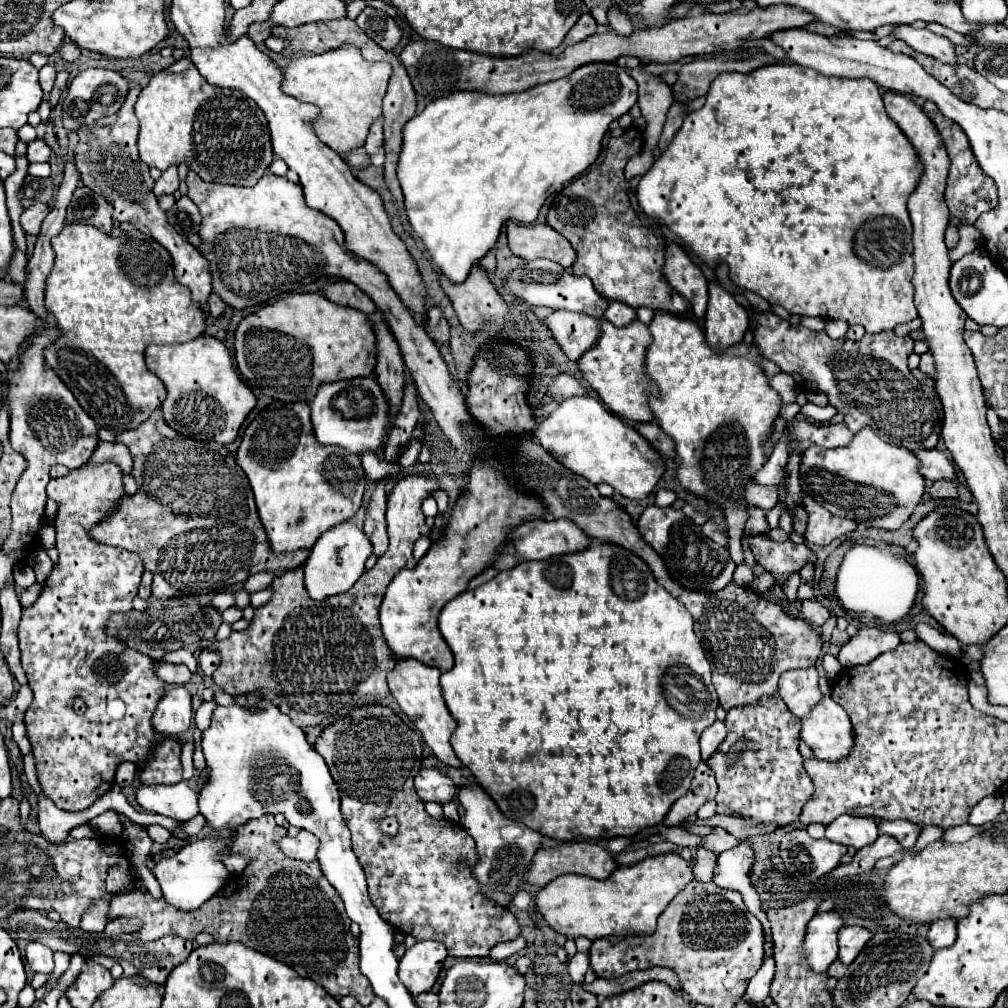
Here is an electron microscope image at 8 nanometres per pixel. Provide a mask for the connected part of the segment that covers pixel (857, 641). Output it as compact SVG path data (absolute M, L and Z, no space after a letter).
M860 628L856 636L852 636L840 650L838 662L844 668L862 666L878 658L880 654L894 650L900 644L900 636L896 632L886 632L880 628Z

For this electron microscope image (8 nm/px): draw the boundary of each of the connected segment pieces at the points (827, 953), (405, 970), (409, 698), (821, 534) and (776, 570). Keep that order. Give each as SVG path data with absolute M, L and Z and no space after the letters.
M818 912L806 930L804 952L814 972L826 972L838 956L838 930L844 920L838 912Z
M434 940L416 942L406 950L406 954L400 958L398 976L414 998L434 986L446 956L446 948Z
M404 658L398 660L396 666L392 668L392 672L388 674L388 686L392 696L396 698L396 702L400 704L400 708L406 712L406 716L410 718L410 722L414 724L414 728L420 732L422 740L432 748L432 752L438 756L438 760L442 760L448 766L456 766L460 768L460 760L456 758L452 746L450 746L450 734L456 728L456 720L450 714L442 688L440 688L440 670L424 666L418 660L412 658Z
M802 498L802 506L808 512L808 526L806 526L804 538L812 544L818 544L818 546L830 544L836 538L848 532L854 532L858 528L854 520L834 516L832 512L824 510L824 506L816 504L812 498Z
M744 534L744 540L756 562L776 578L778 586L784 586L788 576L800 572L806 562L816 562L816 554L806 544L794 544L792 540L774 542L766 534Z

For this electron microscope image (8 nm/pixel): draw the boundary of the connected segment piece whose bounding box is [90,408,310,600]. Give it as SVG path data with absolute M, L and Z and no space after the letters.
M160 408L154 410L148 422L144 422L140 428L118 432L116 438L130 448L130 454L134 458L132 476L138 482L138 492L134 496L124 496L120 500L120 506L104 522L92 528L90 536L100 544L130 548L132 552L140 554L144 568L154 574L152 594L156 598L162 600L172 596L182 598L192 594L210 594L246 582L252 574L284 574L306 562L310 554L308 550L284 554L272 552L258 510L254 506L250 482L226 446L180 436L164 422Z

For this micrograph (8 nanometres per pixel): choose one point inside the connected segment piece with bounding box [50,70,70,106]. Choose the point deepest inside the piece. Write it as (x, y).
(62, 81)

